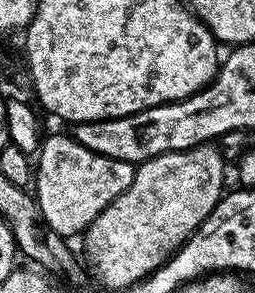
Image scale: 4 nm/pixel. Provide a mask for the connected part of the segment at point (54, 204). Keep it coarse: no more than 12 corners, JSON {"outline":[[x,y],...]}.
{"outline":[[74,138],[41,152],[48,227],[87,227],[133,182],[136,165]]}

